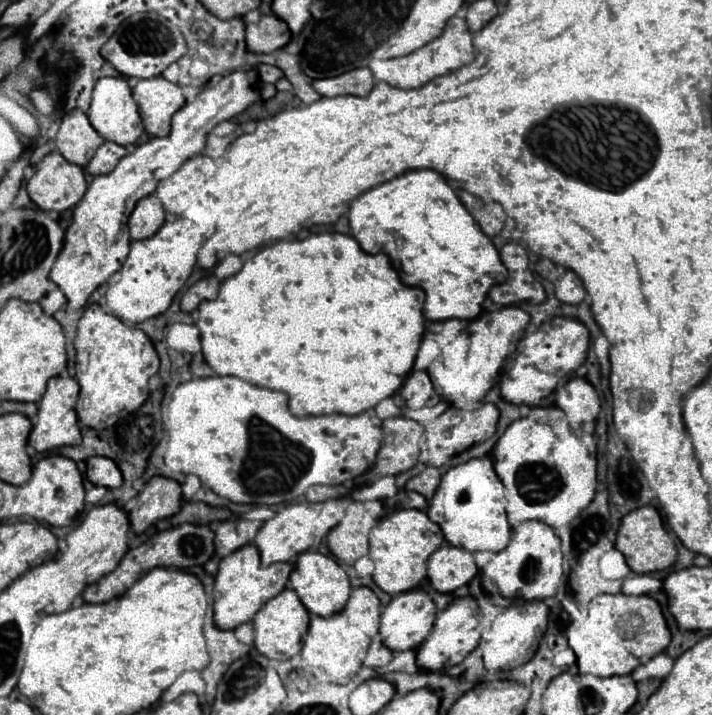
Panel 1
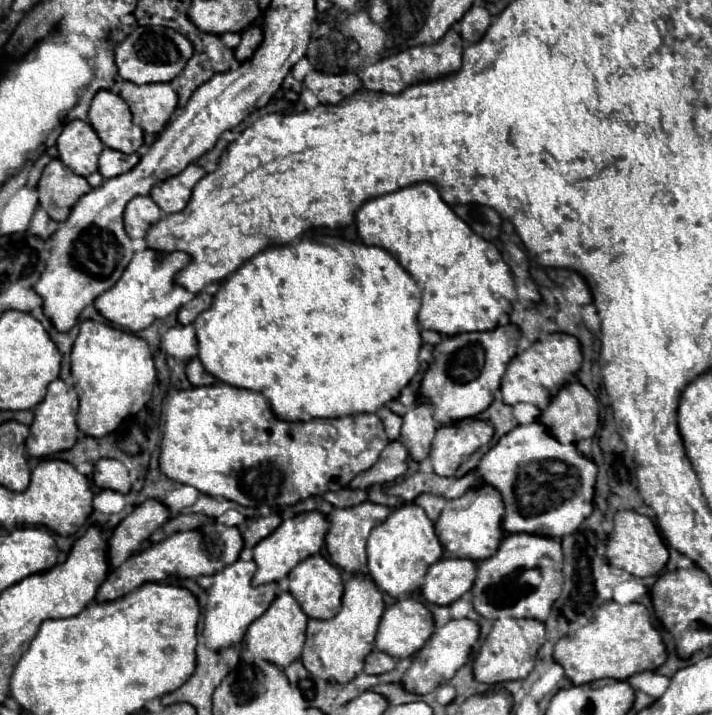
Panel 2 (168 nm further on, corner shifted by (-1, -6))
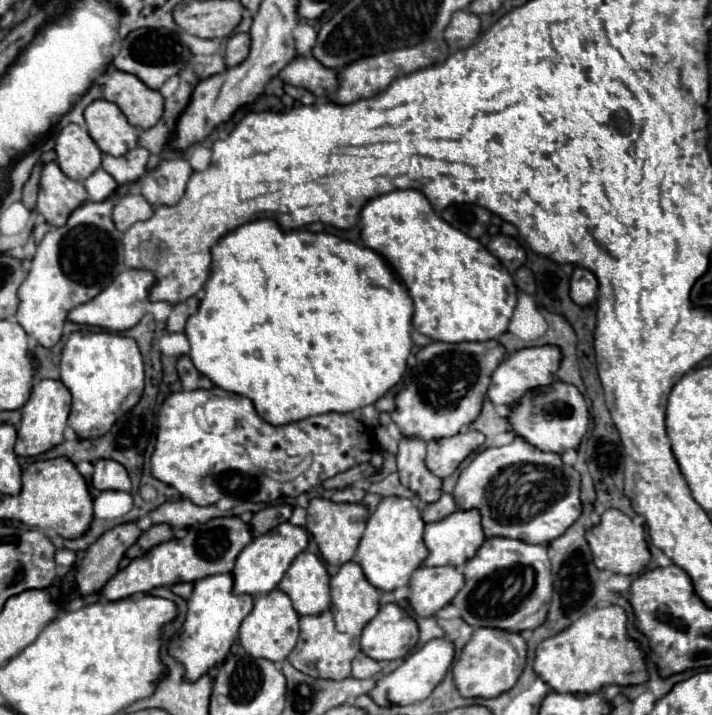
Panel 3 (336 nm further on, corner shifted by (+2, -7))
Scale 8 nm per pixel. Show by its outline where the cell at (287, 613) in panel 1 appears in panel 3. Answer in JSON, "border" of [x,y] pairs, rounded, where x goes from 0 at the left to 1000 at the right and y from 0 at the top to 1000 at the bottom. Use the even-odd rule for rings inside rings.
{"border":[[[395,824],[361,832],[355,855],[341,866],[336,877],[338,905],[355,919],[369,919],[375,924],[397,924],[417,902],[417,894],[420,894],[420,860],[412,852],[409,838]]]}

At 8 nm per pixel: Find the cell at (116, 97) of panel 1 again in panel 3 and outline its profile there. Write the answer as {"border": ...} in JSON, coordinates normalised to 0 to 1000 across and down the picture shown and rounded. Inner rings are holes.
{"border":[[[133,138],[119,152],[119,169],[125,189],[145,214],[176,217],[176,211],[192,206],[195,183],[181,175],[181,169],[162,144],[150,138]]]}

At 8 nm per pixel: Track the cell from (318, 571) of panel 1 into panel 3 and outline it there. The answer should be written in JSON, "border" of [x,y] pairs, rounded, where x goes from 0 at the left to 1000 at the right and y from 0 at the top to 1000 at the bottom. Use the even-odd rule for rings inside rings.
{"border":[[[426,771],[414,779],[392,824],[406,832],[420,860],[451,860],[462,852],[462,801],[448,779]]]}

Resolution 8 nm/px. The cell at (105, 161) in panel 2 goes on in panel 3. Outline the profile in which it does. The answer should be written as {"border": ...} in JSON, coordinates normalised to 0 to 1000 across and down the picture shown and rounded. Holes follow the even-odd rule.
{"border":[[[190,206],[187,211],[181,211],[170,220],[145,217],[145,236],[164,256],[195,253],[209,236],[209,211],[204,211],[201,206]]]}

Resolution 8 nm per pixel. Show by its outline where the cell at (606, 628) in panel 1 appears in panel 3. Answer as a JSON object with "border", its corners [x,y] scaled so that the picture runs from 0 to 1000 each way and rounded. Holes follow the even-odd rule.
{"border":[[[869,846],[836,852],[785,888],[754,905],[751,941],[782,969],[838,969],[850,958],[897,958],[912,952],[909,919],[881,885],[881,857]]]}

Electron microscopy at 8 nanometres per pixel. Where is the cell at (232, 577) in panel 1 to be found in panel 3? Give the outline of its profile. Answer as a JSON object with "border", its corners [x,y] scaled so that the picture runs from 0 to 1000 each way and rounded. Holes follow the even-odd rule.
{"border":[[[308,801],[308,804],[279,810],[265,838],[265,852],[263,852],[263,866],[257,874],[254,897],[251,891],[246,891],[237,902],[237,913],[260,930],[260,944],[265,944],[265,950],[279,950],[305,924],[316,922],[327,897],[333,894],[338,869],[353,855],[355,855],[355,835],[344,832],[344,841],[341,841],[341,835],[327,829],[324,801]]]}

